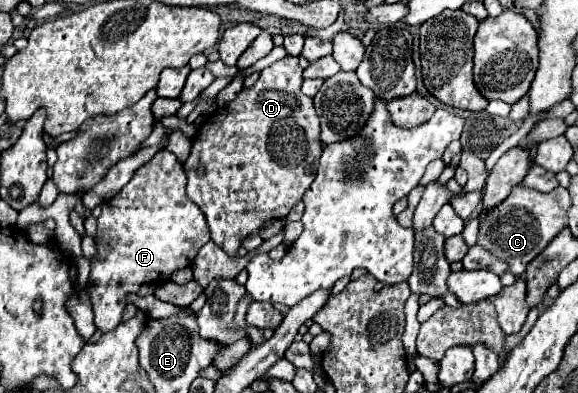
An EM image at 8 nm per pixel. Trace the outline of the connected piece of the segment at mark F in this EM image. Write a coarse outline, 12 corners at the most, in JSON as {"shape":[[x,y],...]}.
{"shape":[[168,149],[102,205],[96,327],[210,241]]}

